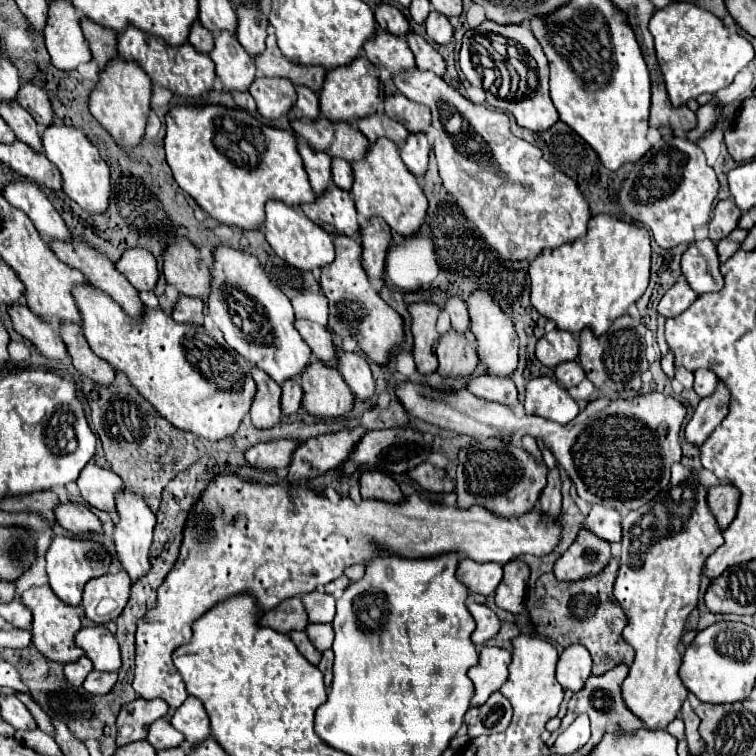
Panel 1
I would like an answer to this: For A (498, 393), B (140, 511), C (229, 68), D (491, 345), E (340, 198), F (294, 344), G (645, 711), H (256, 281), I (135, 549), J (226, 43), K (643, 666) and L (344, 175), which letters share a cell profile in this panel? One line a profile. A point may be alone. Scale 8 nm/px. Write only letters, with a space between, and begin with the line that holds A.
A
B I
C J
D
E
F H
G K
L

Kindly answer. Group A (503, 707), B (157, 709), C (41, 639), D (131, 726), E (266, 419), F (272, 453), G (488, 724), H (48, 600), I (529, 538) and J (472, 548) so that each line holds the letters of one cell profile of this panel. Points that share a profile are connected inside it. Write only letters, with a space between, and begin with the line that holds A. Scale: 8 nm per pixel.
A G
B D
C H
E
F
I J

